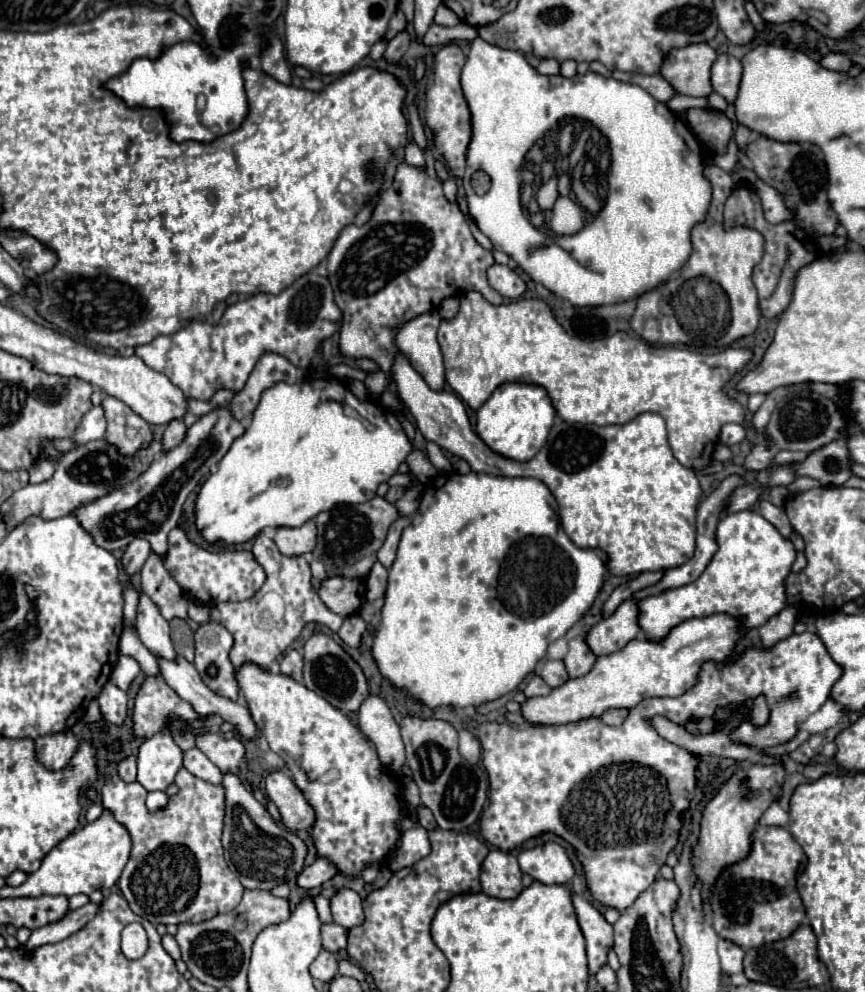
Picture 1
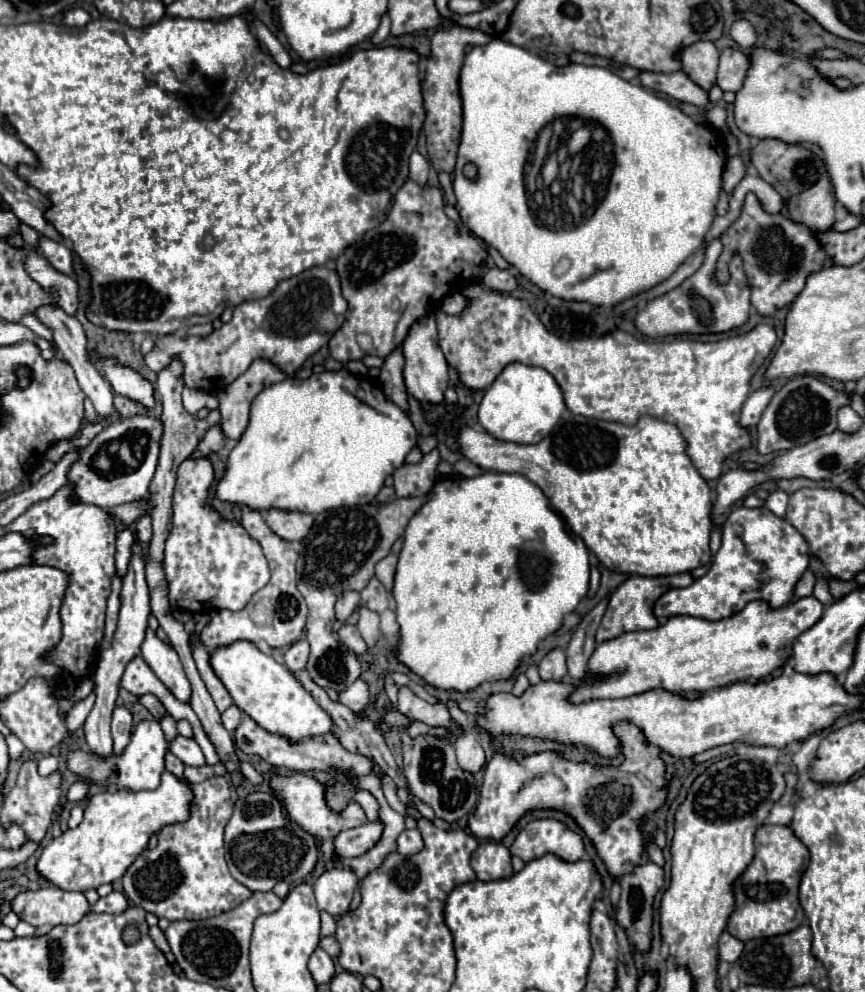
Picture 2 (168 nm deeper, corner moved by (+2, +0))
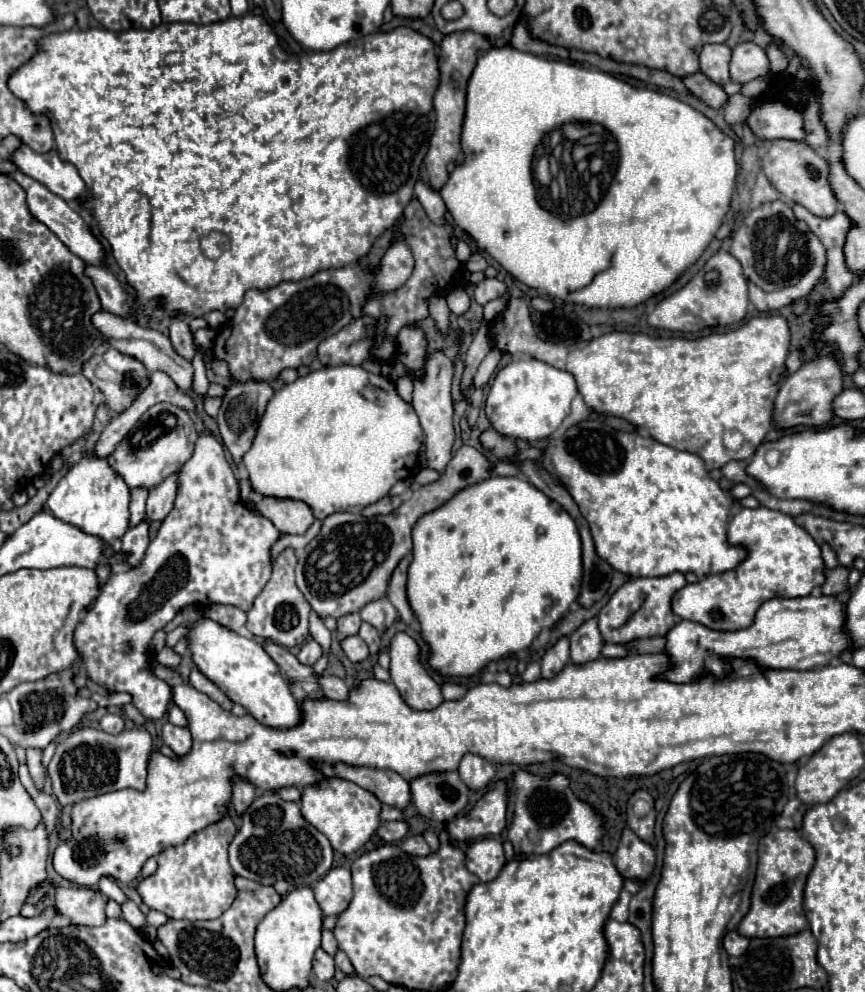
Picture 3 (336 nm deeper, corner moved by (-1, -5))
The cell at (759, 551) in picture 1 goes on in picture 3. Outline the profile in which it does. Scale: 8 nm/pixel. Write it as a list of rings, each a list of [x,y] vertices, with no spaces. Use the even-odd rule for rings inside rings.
[[[766,506],[758,508],[742,508],[732,520],[728,528],[728,542],[730,544],[744,544],[748,550],[748,558],[740,562],[734,570],[712,574],[702,578],[696,584],[686,584],[682,590],[678,590],[672,598],[672,610],[676,616],[684,620],[698,622],[712,630],[742,630],[752,626],[756,610],[762,606],[762,602],[776,598],[776,596],[808,596],[812,588],[824,584],[824,560],[820,554],[820,546],[814,542],[814,538],[794,522],[792,516],[770,510]]]

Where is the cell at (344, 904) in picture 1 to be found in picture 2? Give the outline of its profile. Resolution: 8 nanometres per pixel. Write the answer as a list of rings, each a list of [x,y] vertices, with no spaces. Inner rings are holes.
[[[335,867],[325,871],[313,885],[317,907],[333,917],[341,917],[349,913],[349,905],[353,901],[357,883],[359,879],[351,869]]]

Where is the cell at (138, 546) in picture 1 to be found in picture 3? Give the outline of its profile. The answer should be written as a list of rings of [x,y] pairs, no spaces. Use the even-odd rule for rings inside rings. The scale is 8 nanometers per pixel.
[[[172,474],[164,482],[160,482],[160,486],[154,486],[150,490],[150,496],[146,502],[146,516],[150,520],[164,520],[166,518],[166,514],[174,506],[178,484],[180,484],[178,474]]]

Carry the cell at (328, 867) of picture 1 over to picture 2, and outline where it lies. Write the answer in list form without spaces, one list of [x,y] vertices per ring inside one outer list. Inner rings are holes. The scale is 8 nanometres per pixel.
[[[381,821],[365,823],[365,825],[359,825],[359,827],[341,831],[333,839],[333,843],[335,843],[335,861],[363,855],[365,851],[369,851],[379,841],[381,831],[383,831]]]

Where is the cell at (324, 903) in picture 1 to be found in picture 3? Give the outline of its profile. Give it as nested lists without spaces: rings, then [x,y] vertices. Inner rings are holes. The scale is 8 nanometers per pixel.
[[[324,930],[324,932],[322,932],[322,948],[324,948],[330,956],[334,956],[336,950],[338,950],[336,938],[334,938],[334,934],[332,934],[330,930]]]

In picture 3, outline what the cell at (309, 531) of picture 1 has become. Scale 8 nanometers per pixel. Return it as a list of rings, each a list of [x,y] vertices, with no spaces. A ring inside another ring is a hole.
[[[262,496],[262,500],[256,502],[256,510],[272,520],[282,534],[304,534],[314,522],[310,506],[300,500]]]

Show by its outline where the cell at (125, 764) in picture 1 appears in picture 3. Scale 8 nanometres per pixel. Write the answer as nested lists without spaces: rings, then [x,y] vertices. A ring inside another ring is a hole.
[[[106,714],[100,720],[100,728],[108,734],[118,734],[124,730],[124,718],[120,714]]]

